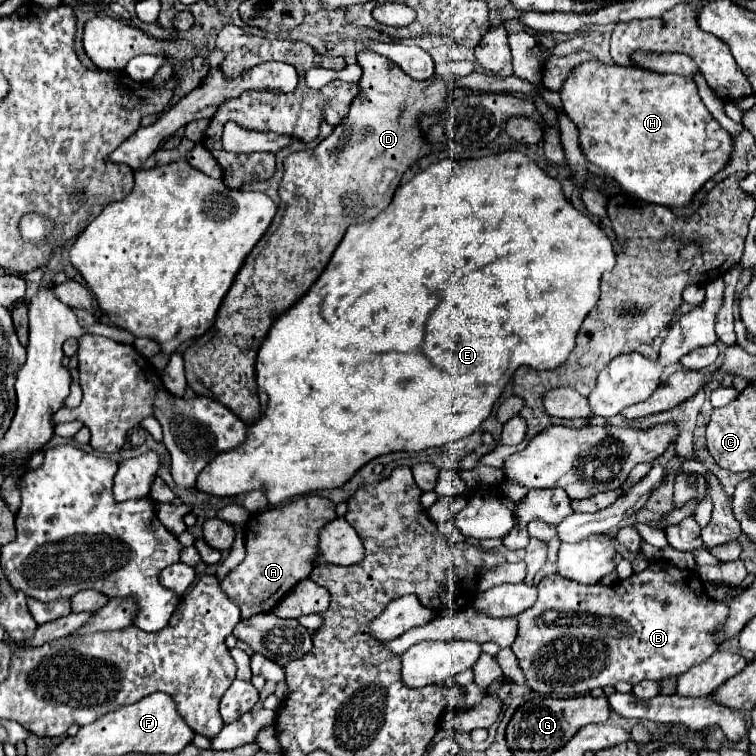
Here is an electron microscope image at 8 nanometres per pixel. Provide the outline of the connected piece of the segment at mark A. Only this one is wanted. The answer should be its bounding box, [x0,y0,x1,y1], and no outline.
[220,495,336,619]

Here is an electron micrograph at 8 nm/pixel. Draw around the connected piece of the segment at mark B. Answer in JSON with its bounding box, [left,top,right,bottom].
[512,561,728,699]

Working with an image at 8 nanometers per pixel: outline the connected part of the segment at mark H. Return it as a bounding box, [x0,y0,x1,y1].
[560,61,734,207]

